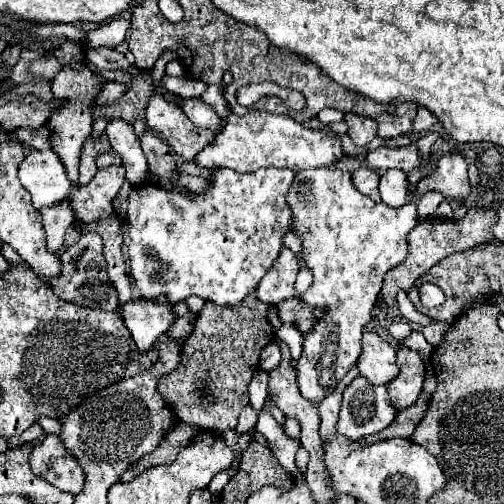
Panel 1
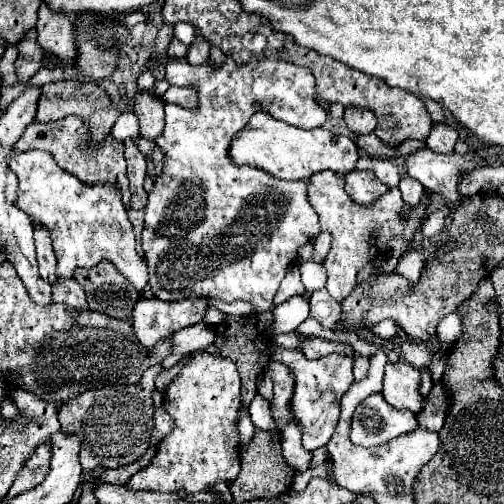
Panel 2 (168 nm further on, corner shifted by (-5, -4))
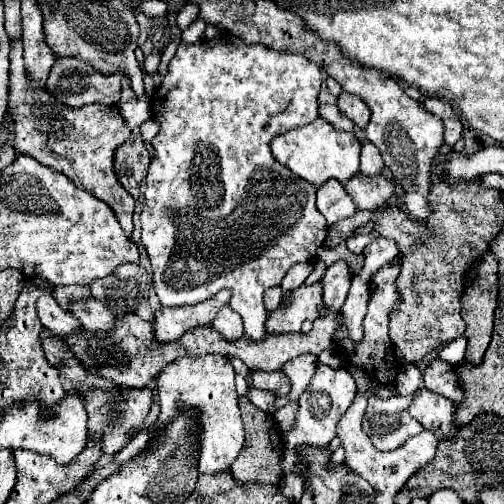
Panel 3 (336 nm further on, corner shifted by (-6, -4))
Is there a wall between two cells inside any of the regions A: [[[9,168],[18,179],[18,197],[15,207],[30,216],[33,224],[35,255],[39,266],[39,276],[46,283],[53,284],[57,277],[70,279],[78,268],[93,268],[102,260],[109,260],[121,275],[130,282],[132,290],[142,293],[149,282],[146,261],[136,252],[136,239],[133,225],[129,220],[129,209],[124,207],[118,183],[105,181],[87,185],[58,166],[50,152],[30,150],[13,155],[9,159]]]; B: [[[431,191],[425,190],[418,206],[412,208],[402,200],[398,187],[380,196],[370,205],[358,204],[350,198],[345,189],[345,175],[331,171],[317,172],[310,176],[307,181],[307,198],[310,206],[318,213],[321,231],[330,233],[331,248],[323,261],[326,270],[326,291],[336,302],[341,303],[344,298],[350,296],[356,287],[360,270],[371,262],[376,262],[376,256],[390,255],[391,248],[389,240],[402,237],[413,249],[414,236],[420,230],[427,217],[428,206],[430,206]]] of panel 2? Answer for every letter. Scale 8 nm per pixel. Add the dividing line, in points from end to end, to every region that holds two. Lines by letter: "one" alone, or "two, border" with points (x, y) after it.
A: two, border (34, 226), (40, 223), (50, 231), (53, 253), (56, 260), (56, 277)
B: one

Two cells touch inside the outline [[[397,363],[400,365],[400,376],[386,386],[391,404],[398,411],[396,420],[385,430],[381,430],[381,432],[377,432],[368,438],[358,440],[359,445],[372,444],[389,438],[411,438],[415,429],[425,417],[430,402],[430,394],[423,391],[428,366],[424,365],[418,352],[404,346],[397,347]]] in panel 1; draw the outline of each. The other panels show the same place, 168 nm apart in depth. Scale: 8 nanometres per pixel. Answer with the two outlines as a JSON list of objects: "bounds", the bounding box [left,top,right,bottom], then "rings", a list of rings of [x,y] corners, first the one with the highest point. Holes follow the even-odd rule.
[{"bounds":[386,346,428,411],"rings":[[[404,346],[397,347],[397,363],[400,376],[386,387],[392,406],[401,411],[415,404],[421,395],[428,366],[424,365],[418,352]]]},{"bounds":[358,391,430,445],"rings":[[[421,391],[415,404],[405,408],[405,410],[398,411],[396,420],[390,426],[368,438],[358,440],[359,445],[372,444],[389,438],[411,438],[425,417],[429,402],[430,394],[427,391]]]}]

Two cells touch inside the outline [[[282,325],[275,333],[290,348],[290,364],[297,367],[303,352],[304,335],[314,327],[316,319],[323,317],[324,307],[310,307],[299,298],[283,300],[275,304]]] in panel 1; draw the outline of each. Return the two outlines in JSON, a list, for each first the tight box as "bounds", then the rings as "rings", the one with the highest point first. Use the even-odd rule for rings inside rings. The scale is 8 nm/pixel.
[{"bounds":[275,298,325,335],"rings":[[[299,298],[283,300],[275,306],[282,323],[296,325],[301,335],[307,335],[316,319],[320,319],[325,313],[324,307],[310,307]]]},{"bounds":[275,323,304,367],"rings":[[[282,323],[279,331],[275,334],[289,346],[291,354],[290,364],[293,367],[297,367],[298,360],[300,360],[303,352],[304,335],[300,334],[300,330],[297,330],[296,325],[286,323]]]}]

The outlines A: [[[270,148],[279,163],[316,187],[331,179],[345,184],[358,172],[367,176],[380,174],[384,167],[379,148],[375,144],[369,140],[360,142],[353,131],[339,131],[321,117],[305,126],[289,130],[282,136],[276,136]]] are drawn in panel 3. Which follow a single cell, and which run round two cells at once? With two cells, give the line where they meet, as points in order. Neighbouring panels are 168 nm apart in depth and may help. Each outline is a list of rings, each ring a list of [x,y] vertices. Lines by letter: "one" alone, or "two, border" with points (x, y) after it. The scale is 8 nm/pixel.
A: two, border (361, 142), (359, 152), (360, 171)

